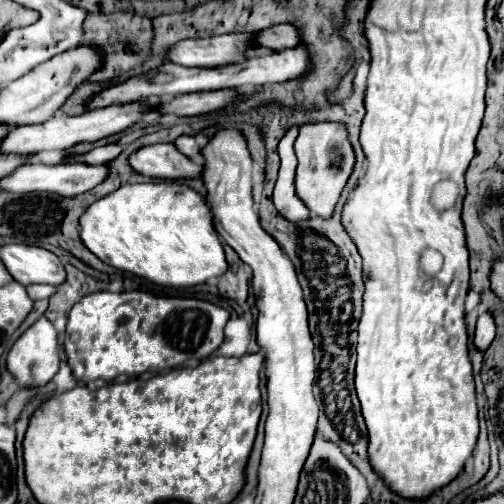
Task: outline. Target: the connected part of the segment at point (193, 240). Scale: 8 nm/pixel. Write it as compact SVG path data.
M180 182L126 184L110 192L84 212L80 236L100 260L164 286L194 286L228 270L208 202Z

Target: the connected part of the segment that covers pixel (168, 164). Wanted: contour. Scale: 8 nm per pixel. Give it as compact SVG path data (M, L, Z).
M174 144L144 146L130 154L128 164L138 174L144 174L150 178L162 178L162 180L202 176L202 166L190 162L180 152L176 152Z

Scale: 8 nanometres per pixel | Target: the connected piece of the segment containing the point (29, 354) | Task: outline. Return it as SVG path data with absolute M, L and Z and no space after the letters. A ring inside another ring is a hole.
M40 316L10 348L8 352L8 370L20 380L20 386L42 386L54 378L60 368L58 356L58 334L52 322L46 316Z

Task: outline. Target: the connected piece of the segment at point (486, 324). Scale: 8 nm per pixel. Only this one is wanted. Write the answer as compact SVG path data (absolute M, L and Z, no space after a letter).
M484 312L480 314L478 322L476 322L476 332L474 332L474 346L480 350L480 352L486 352L488 346L492 344L494 340L494 318L492 314Z

